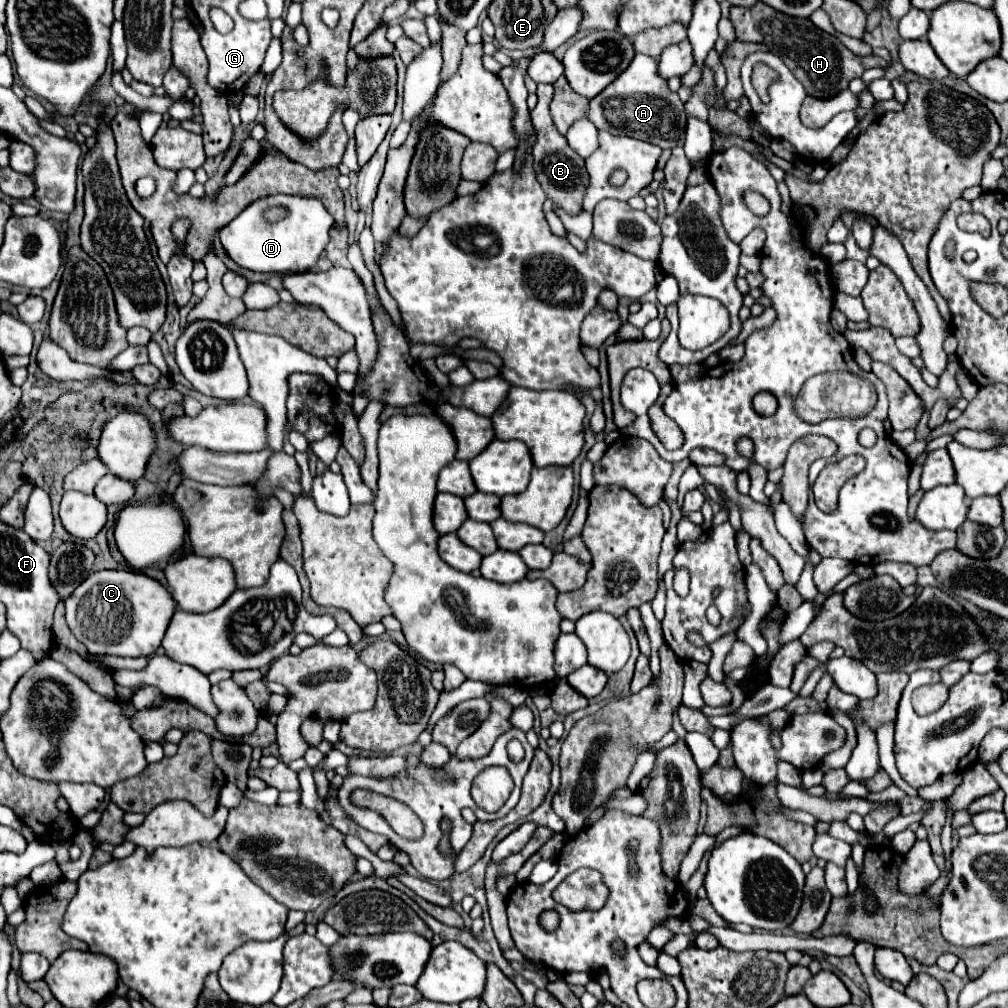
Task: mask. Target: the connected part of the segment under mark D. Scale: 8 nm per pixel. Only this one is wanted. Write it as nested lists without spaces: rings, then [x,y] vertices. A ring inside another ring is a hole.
[[[264,196],[254,200],[246,210],[242,210],[228,226],[220,230],[222,246],[226,248],[228,256],[240,264],[242,268],[254,272],[300,272],[310,270],[318,256],[324,252],[330,236],[330,228],[334,226],[332,216],[324,208],[322,202],[316,198],[302,198],[302,196]],[[270,206],[284,206],[288,208],[288,216],[276,224],[268,224],[262,212]]]

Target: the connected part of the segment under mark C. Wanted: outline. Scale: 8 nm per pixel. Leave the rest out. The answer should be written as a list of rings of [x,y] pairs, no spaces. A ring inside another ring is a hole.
[[[100,570],[92,572],[64,600],[66,622],[74,636],[88,648],[90,654],[110,656],[152,656],[176,612],[176,600],[154,578],[132,570]]]

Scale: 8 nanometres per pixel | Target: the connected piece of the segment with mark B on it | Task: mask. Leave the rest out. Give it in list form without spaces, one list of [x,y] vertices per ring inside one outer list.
[[[538,84],[536,94],[538,94],[538,104],[530,114],[532,114],[532,124],[538,130],[538,142],[534,146],[534,170],[536,170],[538,182],[544,186],[544,192],[548,198],[556,200],[568,214],[578,214],[582,210],[584,190],[588,188],[588,172],[584,170],[584,160],[568,146],[566,138],[556,130],[556,124],[550,118],[548,106],[552,100],[552,86]]]

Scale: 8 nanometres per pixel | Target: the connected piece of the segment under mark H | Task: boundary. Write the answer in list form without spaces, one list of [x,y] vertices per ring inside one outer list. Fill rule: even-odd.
[[[758,2],[752,8],[730,8],[730,22],[734,24],[736,40],[742,42],[764,42],[770,52],[774,52],[782,62],[792,70],[792,74],[802,82],[808,96],[812,98],[834,98],[840,90],[848,88],[852,78],[864,74],[864,70],[874,67],[886,68],[889,66],[880,56],[856,56],[852,54],[838,38],[822,32],[810,20],[794,18],[774,10],[772,6]]]

